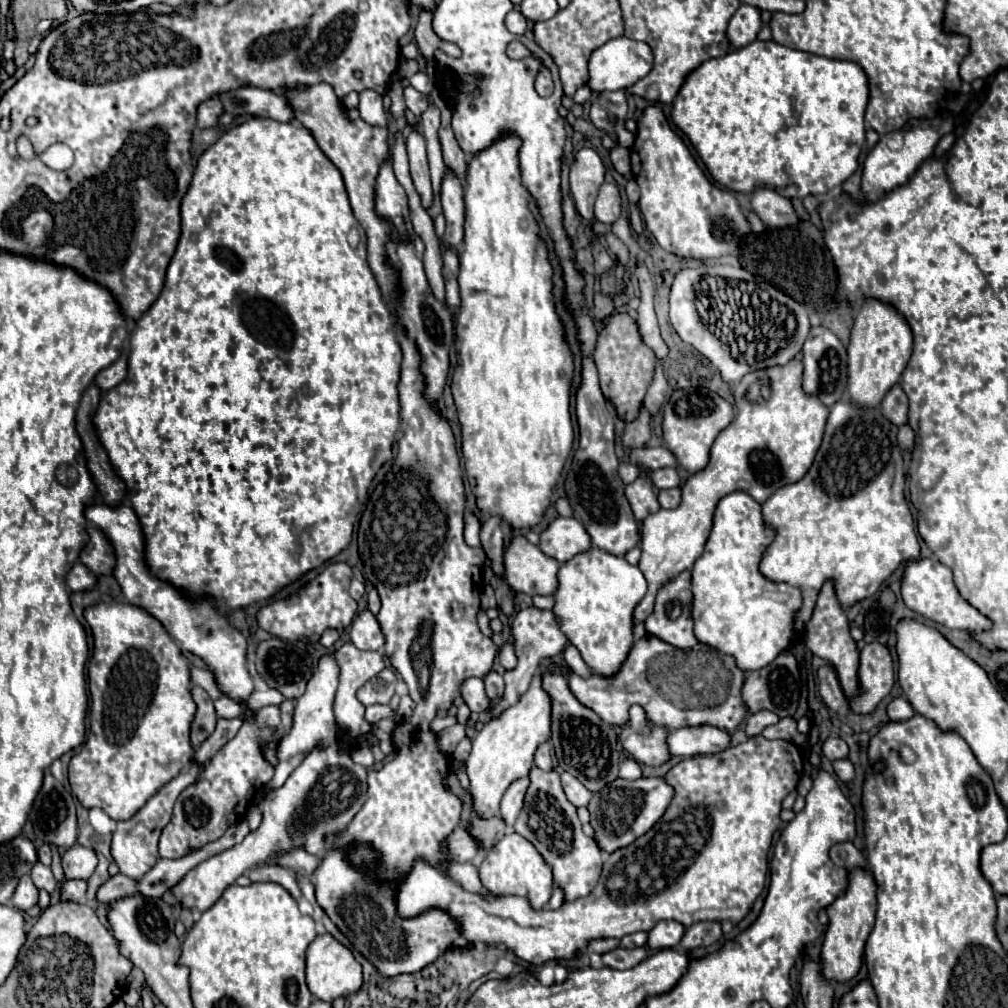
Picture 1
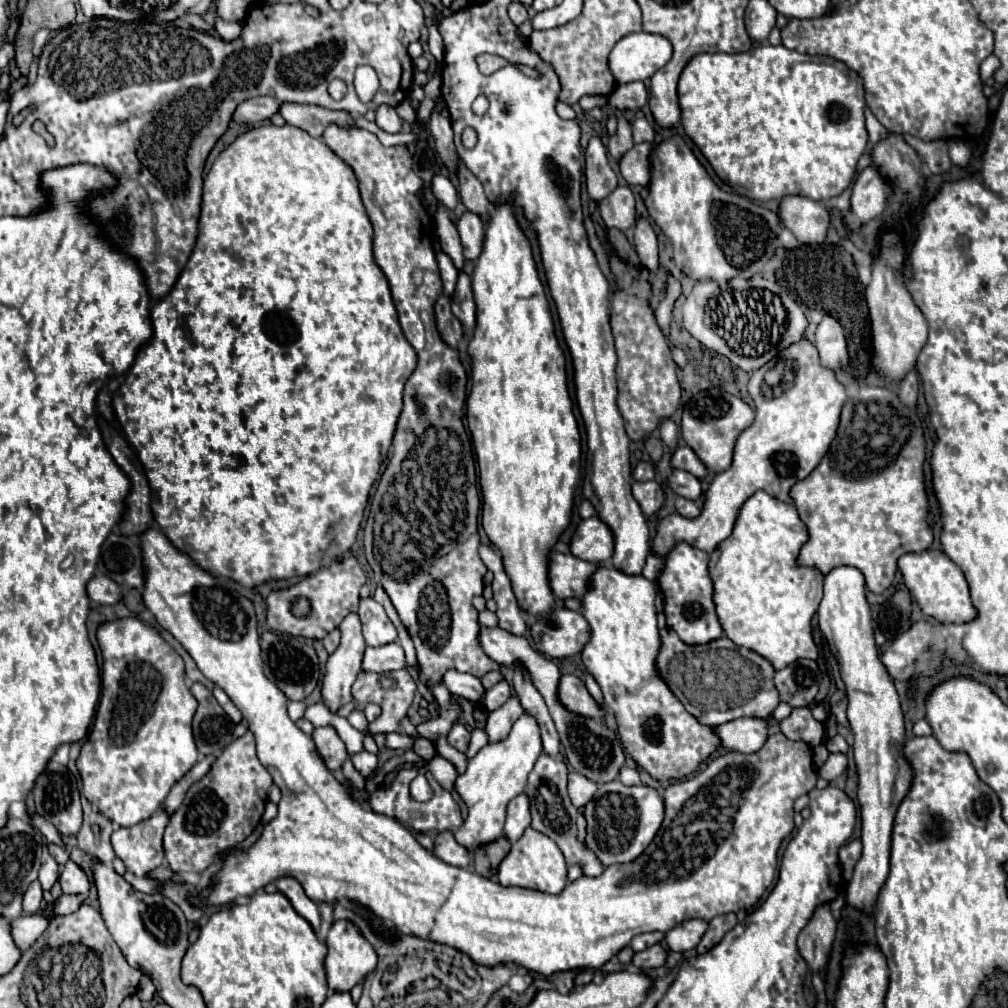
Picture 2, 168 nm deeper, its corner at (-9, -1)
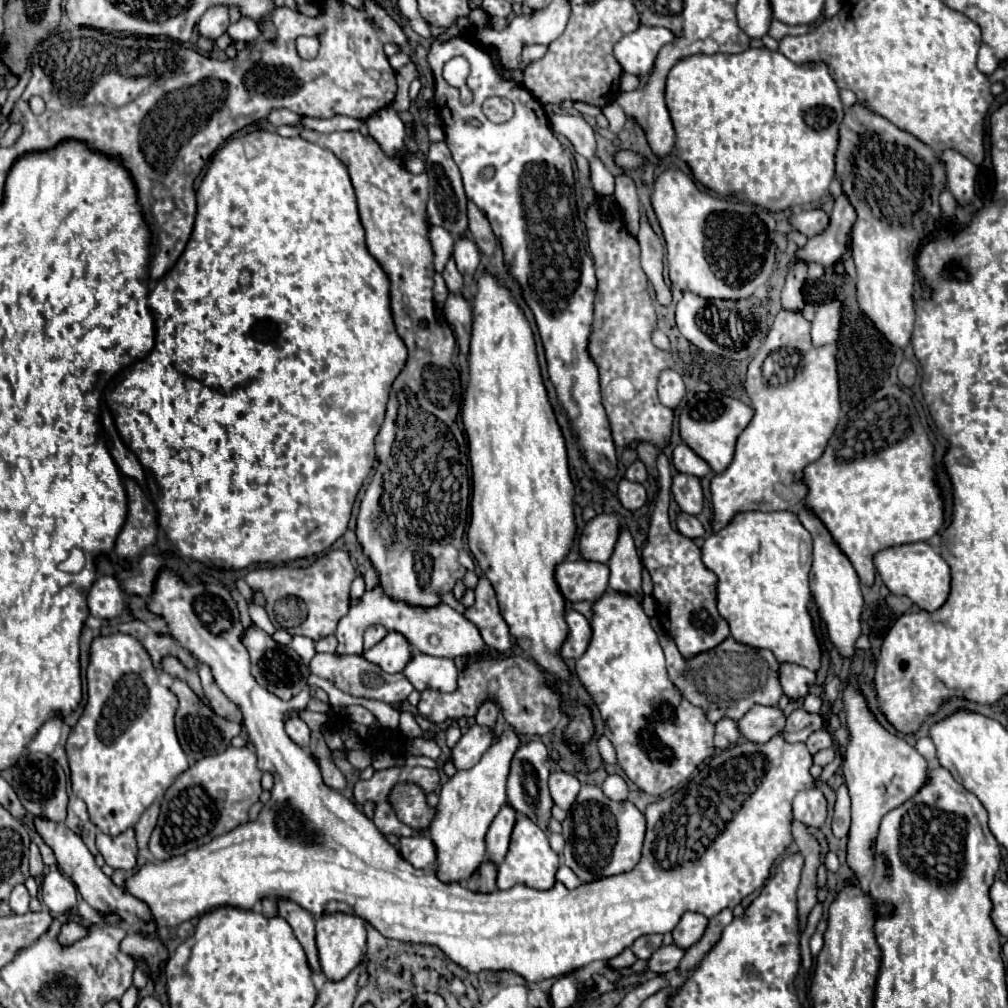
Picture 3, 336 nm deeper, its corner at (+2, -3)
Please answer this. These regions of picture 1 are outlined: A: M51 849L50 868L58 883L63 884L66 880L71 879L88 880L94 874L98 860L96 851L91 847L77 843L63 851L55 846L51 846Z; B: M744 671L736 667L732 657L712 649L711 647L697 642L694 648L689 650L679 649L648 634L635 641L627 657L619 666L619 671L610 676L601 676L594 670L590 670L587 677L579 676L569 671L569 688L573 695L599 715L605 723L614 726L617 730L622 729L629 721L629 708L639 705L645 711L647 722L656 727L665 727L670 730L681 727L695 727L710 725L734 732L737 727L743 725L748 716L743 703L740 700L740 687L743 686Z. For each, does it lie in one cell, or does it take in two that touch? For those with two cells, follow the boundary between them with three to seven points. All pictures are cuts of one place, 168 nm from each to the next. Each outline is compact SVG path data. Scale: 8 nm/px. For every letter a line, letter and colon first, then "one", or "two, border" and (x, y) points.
A: two, border (61, 851), (59, 854), (60, 865), (66, 879)
B: one

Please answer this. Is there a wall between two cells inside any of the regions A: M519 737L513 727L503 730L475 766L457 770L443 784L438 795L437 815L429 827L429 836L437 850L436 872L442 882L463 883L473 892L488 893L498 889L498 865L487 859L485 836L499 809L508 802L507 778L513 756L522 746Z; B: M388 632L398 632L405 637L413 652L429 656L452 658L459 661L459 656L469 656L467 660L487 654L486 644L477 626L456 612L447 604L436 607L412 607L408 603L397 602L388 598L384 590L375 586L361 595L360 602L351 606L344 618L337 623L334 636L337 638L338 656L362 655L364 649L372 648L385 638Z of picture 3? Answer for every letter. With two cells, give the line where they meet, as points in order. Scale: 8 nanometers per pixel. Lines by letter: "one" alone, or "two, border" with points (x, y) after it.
A: two, border (486, 859), (474, 871), (462, 882)
B: two, border (388, 631), (382, 625), (371, 625), (363, 633), (364, 648)

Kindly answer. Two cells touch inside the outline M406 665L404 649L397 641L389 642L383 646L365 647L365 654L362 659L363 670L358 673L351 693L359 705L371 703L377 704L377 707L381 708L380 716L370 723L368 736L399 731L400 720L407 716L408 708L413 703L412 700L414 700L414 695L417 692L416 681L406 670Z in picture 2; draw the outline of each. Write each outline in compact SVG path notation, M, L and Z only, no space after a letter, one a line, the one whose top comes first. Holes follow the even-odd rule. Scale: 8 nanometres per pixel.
M397 641L383 646L365 647L362 668L367 672L383 673L406 669L406 665L404 649Z
M406 669L393 670L389 672L376 673L367 672L367 670L361 670L354 681L351 693L353 699L359 703L359 705L365 703L377 704L377 707L381 708L380 716L370 723L368 728L368 736L376 736L377 734L388 734L389 732L399 731L400 720L407 716L408 708L414 700L416 694L416 681L410 675L410 672Z

